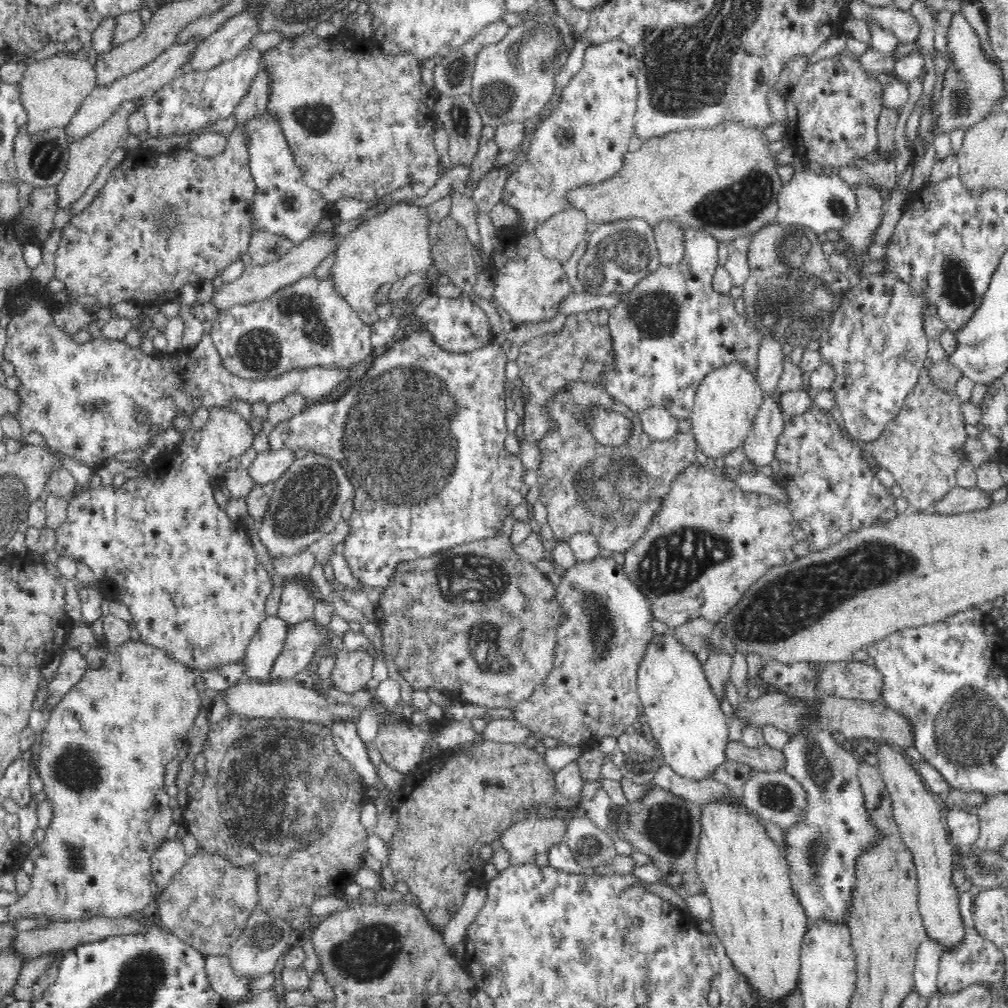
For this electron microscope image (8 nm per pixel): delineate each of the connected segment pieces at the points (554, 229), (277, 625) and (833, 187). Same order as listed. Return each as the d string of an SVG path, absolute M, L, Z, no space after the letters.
M578 208L559 212L536 228L546 257L564 262L572 256L588 232L588 217Z
M280 615L266 617L252 637L246 656L242 663L246 663L246 678L255 681L270 681L272 666L284 648L289 624Z
M808 167L800 170L782 186L779 195L778 210L774 222L782 226L801 225L812 229L817 235L830 232L840 233L844 226L858 214L859 195L855 186L850 186L838 175L816 173Z

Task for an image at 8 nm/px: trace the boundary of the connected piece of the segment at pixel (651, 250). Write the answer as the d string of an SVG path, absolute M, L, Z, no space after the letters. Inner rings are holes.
M617 218L608 222L595 222L588 242L584 242L584 254L579 258L578 279L584 290L595 294L616 290L632 290L637 282L655 271L660 262L656 237L652 225L644 218Z

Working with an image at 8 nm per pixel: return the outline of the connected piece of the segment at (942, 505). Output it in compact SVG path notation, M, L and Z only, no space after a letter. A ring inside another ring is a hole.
M956 486L935 502L930 511L937 515L957 516L960 513L983 510L990 502L990 493L977 486L969 489Z

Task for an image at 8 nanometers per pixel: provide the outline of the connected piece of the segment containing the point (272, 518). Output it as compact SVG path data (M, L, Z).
M307 454L293 464L274 482L261 521L257 523L258 538L270 558L302 554L308 546L332 532L342 516L342 507L354 495L354 485L343 464L324 454Z

